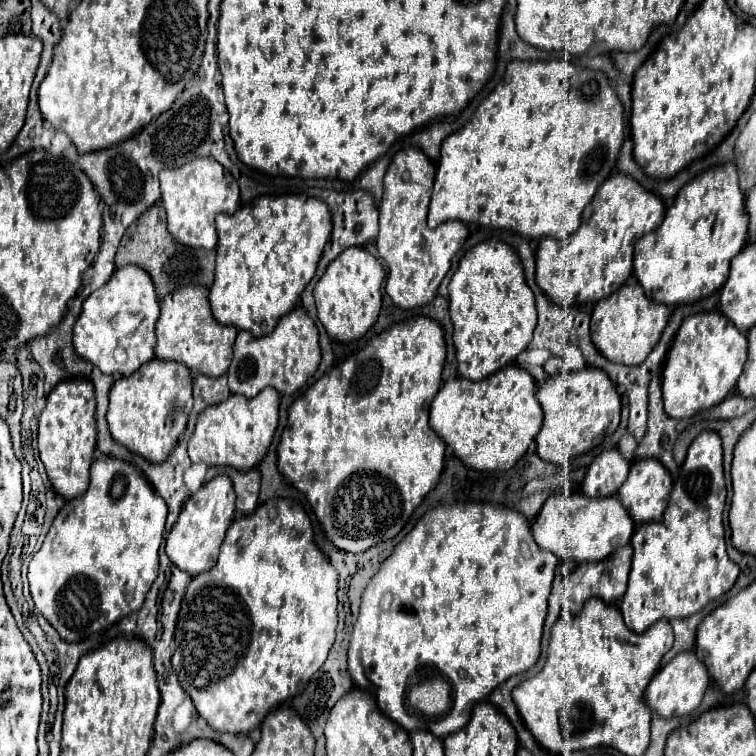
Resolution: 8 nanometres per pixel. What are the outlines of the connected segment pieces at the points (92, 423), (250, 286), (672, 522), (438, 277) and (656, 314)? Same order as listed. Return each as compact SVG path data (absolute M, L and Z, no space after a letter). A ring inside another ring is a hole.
M70 378L60 382L50 394L46 408L38 420L38 450L40 460L46 466L46 474L54 486L54 490L72 500L86 492L88 488L88 470L96 450L96 398L94 384L88 378Z
M256 198L234 214L218 214L216 278L210 308L220 324L232 324L254 336L266 336L288 314L316 274L318 260L332 232L328 206L318 198Z
M706 430L688 448L662 520L640 526L630 540L634 548L632 570L620 612L632 632L644 632L662 618L688 618L734 586L740 568L726 552L722 528L724 504L722 440L718 440L716 432Z
M420 148L400 150L384 176L384 196L380 202L380 234L376 238L378 252L388 266L386 292L400 308L420 308L434 300L438 286L450 270L452 258L462 248L468 228L462 222L448 220L446 224L428 228L428 202L434 184L434 164Z
M628 282L622 288L618 288L618 292L606 296L606 300L600 300L594 306L592 324L590 324L592 340L596 348L612 362L630 364L630 366L642 364L642 360L646 360L646 356L658 344L662 330L668 322L668 316L670 316L670 308L666 304L654 304L652 300L646 298L638 282Z

